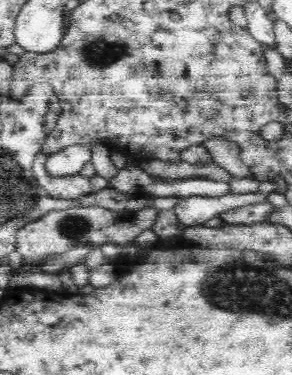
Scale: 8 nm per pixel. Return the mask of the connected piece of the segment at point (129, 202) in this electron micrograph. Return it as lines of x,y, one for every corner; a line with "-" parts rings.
110,185
98,191
90,192
80,198
80,205
100,204
102,207
110,208
125,214
135,213
137,210
145,208
145,199
129,196
120,190
112,188

